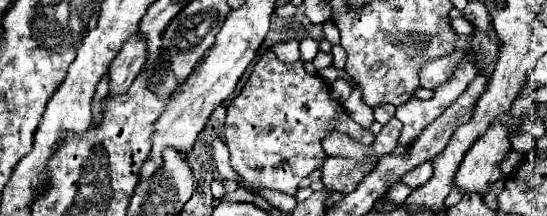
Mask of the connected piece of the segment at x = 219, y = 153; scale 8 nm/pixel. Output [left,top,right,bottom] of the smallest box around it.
[212,139,240,185]

